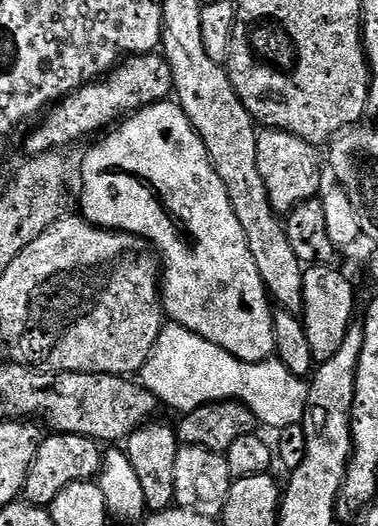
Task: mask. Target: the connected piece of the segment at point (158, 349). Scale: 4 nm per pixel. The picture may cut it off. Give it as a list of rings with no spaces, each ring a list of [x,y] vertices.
[[[163,325],[160,336],[140,371],[141,385],[154,393],[163,407],[189,412],[205,402],[243,402],[259,423],[271,426],[274,432],[285,426],[297,426],[306,411],[307,383],[292,376],[277,360],[245,362],[224,348],[216,348],[208,340],[188,332],[188,328]]]

